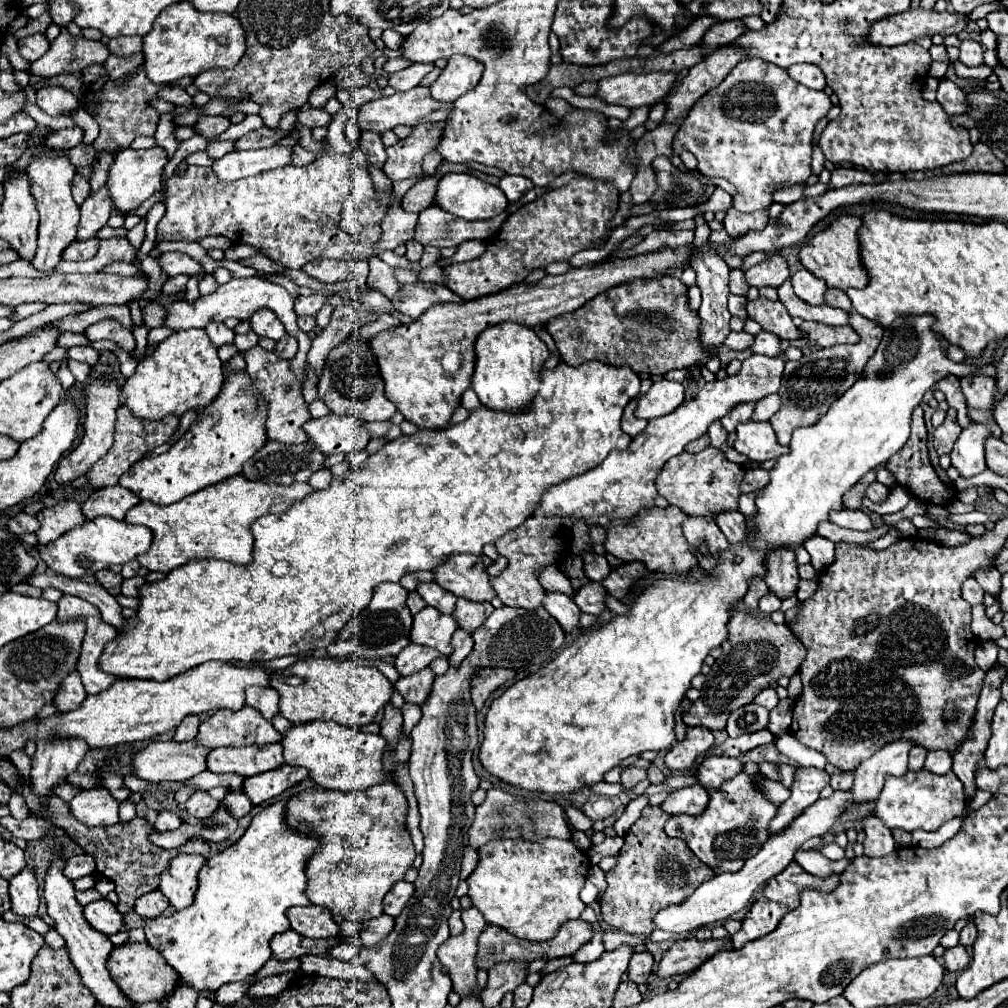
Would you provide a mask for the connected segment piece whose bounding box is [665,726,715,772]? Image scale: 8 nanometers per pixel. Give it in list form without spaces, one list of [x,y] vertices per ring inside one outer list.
[[[695,726],[695,728],[687,728],[687,736],[683,742],[677,742],[665,756],[665,764],[671,770],[689,770],[697,764],[697,760],[701,756],[707,754],[707,750],[713,746],[715,738],[711,734],[711,730]]]

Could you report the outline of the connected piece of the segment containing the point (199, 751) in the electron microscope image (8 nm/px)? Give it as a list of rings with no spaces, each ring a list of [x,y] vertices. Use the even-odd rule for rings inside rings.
[[[197,740],[151,742],[133,756],[135,774],[149,782],[187,782],[207,770],[209,750]]]

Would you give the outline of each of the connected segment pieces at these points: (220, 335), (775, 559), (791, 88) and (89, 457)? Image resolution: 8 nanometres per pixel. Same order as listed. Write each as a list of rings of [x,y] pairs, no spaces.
[[[215,322],[213,326],[205,326],[205,332],[209,334],[209,338],[211,338],[211,342],[213,342],[215,346],[231,344],[231,342],[233,342],[233,338],[235,338],[233,330],[229,330],[223,322],[221,322],[221,324],[219,324],[219,322]]]
[[[775,550],[775,554],[767,556],[767,586],[779,598],[787,598],[795,594],[799,584],[795,550]]]
[[[759,58],[743,60],[717,88],[693,104],[675,134],[673,152],[689,150],[699,160],[699,172],[735,184],[739,190],[735,196],[737,210],[761,210],[773,202],[771,184],[805,184],[811,176],[813,130],[829,110],[831,100],[825,92],[791,80],[785,68]]]
[[[95,380],[89,388],[87,388],[87,412],[85,412],[85,422],[83,422],[83,440],[79,442],[79,446],[67,454],[57,470],[55,470],[55,482],[59,486],[65,486],[77,478],[81,478],[99,458],[103,458],[107,454],[107,450],[113,444],[113,432],[115,432],[115,410],[119,406],[119,388],[117,382],[113,380]]]

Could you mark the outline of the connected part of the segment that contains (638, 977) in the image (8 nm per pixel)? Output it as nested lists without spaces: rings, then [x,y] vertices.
[[[649,952],[633,954],[629,960],[629,980],[635,984],[645,984],[653,974],[653,956]]]

